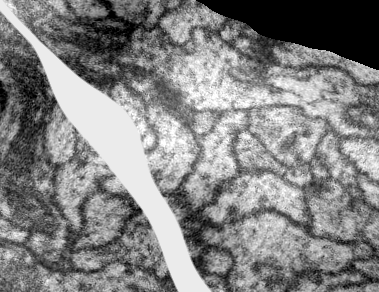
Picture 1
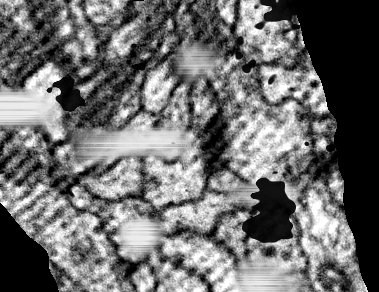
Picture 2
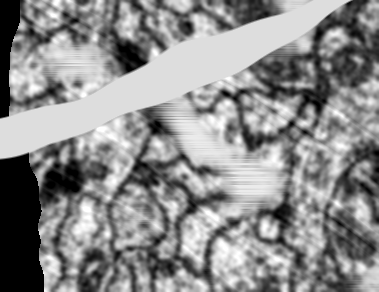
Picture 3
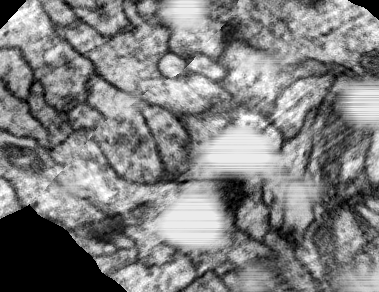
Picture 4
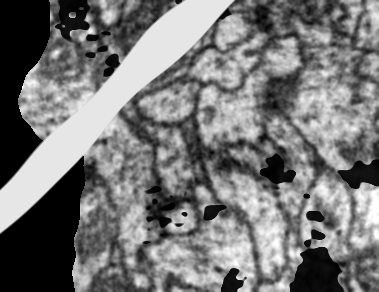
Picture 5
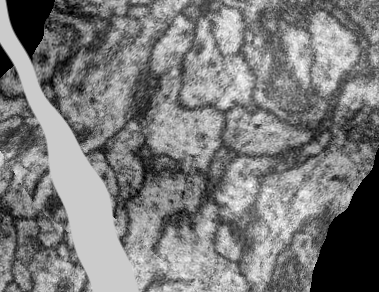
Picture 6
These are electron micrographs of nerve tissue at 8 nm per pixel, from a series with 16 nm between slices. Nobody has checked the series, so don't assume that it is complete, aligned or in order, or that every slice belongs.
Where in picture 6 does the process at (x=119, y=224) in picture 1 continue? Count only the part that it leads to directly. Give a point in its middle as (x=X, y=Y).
(x=257, y=135)

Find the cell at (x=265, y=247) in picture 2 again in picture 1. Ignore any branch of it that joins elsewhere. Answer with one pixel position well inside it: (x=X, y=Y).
(x=291, y=139)

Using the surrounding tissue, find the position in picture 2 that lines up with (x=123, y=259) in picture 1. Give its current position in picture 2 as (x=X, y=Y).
(x=102, y=218)

